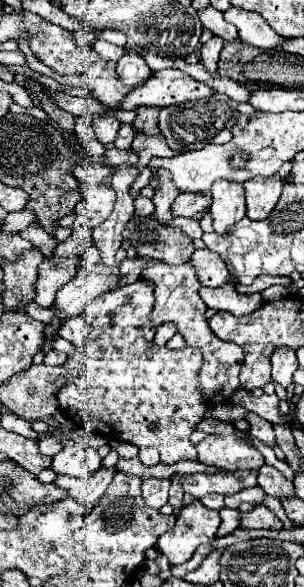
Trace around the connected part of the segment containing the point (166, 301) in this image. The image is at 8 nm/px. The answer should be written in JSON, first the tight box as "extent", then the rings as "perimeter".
{"extent":[142,260,242,404],"perimeter":[[[148,260],[144,270],[142,270],[142,280],[154,284],[154,292],[156,292],[156,304],[154,310],[150,314],[150,320],[154,326],[162,326],[166,322],[176,324],[178,334],[182,334],[186,338],[186,344],[192,348],[198,348],[204,356],[202,368],[198,372],[198,382],[200,382],[200,392],[202,398],[208,404],[216,404],[216,402],[228,402],[232,398],[232,394],[240,388],[238,382],[238,372],[242,366],[242,348],[238,344],[232,342],[224,342],[218,340],[214,336],[214,332],[208,326],[208,318],[204,316],[208,312],[208,306],[204,304],[204,300],[200,298],[198,290],[202,288],[202,284],[198,282],[194,264],[182,262],[182,264],[166,264],[162,260]]]}

